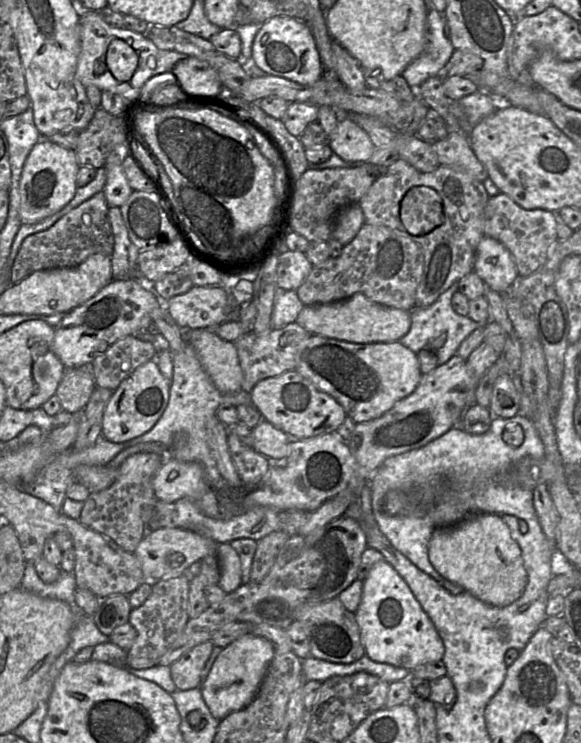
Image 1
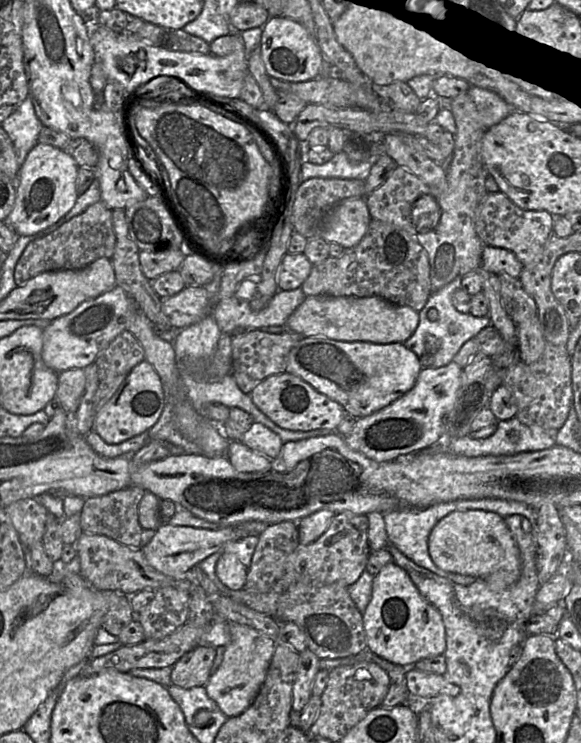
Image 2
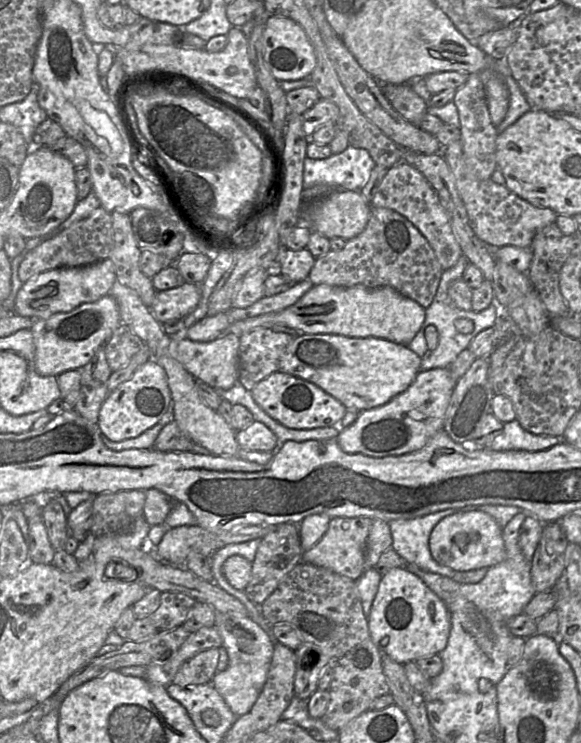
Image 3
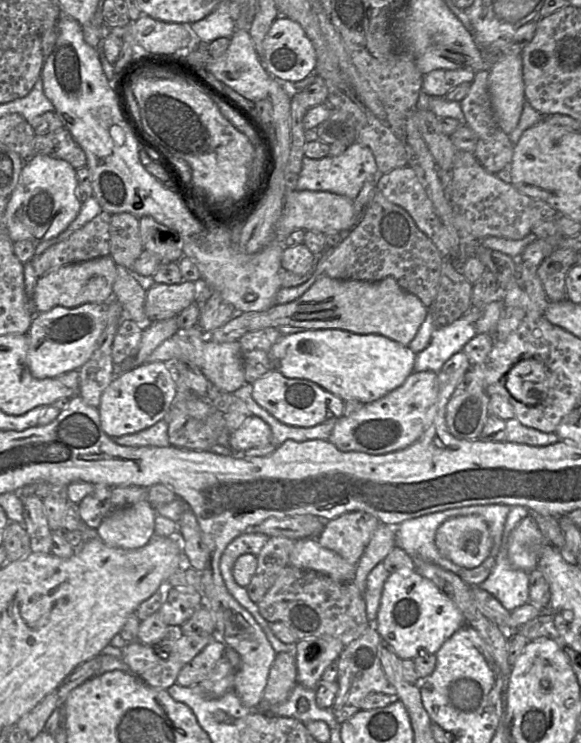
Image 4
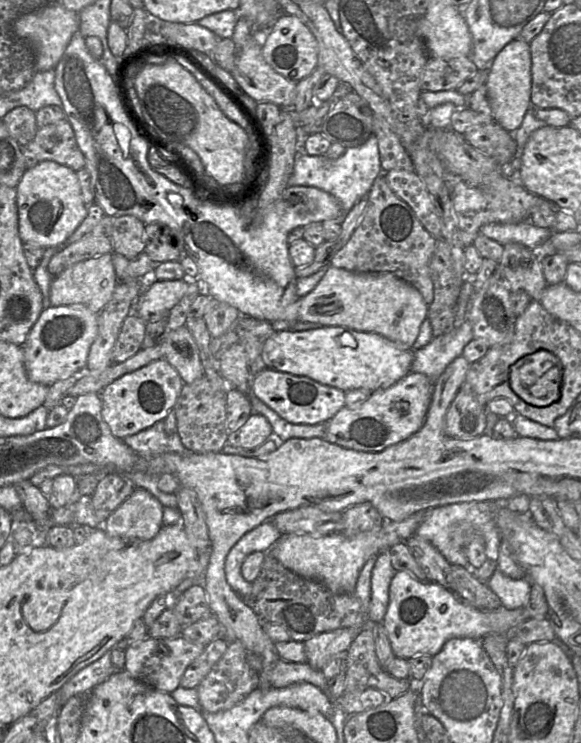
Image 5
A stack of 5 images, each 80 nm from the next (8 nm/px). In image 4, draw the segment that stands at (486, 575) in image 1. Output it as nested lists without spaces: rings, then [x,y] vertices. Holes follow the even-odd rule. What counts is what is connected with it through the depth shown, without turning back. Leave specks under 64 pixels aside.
[[[457,516],[439,526],[435,544],[444,558],[462,568],[473,569],[490,556],[493,539],[481,516]]]

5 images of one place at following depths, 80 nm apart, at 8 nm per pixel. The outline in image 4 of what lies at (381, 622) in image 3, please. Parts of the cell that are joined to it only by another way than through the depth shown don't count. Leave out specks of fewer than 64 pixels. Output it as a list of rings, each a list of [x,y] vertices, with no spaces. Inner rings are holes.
[[[417,571],[394,572],[385,581],[375,629],[401,660],[413,660],[422,654],[436,654],[444,642],[465,624],[466,620],[453,600]]]

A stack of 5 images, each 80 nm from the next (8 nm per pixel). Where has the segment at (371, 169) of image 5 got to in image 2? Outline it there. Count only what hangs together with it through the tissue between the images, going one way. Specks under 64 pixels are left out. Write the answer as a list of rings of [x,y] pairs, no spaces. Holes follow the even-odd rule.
[[[341,151],[333,154],[324,164],[305,161],[301,165],[301,181],[310,178],[359,179],[365,181],[370,173],[372,163],[369,161],[352,162]]]

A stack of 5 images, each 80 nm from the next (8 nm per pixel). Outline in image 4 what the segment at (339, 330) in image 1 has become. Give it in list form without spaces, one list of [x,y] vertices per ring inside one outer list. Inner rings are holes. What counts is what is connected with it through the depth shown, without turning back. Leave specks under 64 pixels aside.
[[[318,276],[317,281],[298,299],[290,303],[274,305],[264,311],[242,313],[210,333],[209,339],[217,343],[233,342],[238,341],[246,333],[259,329],[291,326],[308,330],[338,329],[360,335],[377,334],[408,347],[426,319],[427,313],[428,309],[421,300],[403,290],[393,277],[386,277],[380,281],[356,281]]]

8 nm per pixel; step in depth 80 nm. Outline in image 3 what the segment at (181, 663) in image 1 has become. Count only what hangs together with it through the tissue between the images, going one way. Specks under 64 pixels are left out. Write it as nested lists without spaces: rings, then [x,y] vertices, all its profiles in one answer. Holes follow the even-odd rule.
[[[218,648],[200,652],[182,664],[172,684],[180,687],[208,684],[217,673],[218,660]]]

